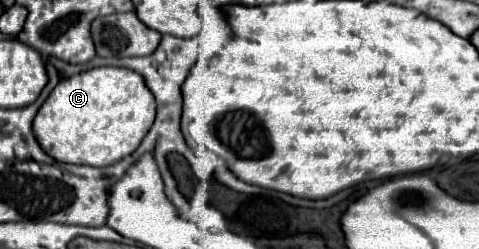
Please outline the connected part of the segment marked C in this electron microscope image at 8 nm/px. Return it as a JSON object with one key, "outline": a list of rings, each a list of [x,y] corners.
{"outline":[[[96,67],[62,79],[44,105],[38,109],[32,129],[36,135],[38,145],[50,155],[54,161],[60,163],[74,163],[74,165],[90,165],[90,167],[108,167],[120,161],[124,155],[136,151],[148,129],[152,127],[152,119],[156,115],[156,99],[148,87],[144,87],[144,79],[130,69],[120,67]]]}

